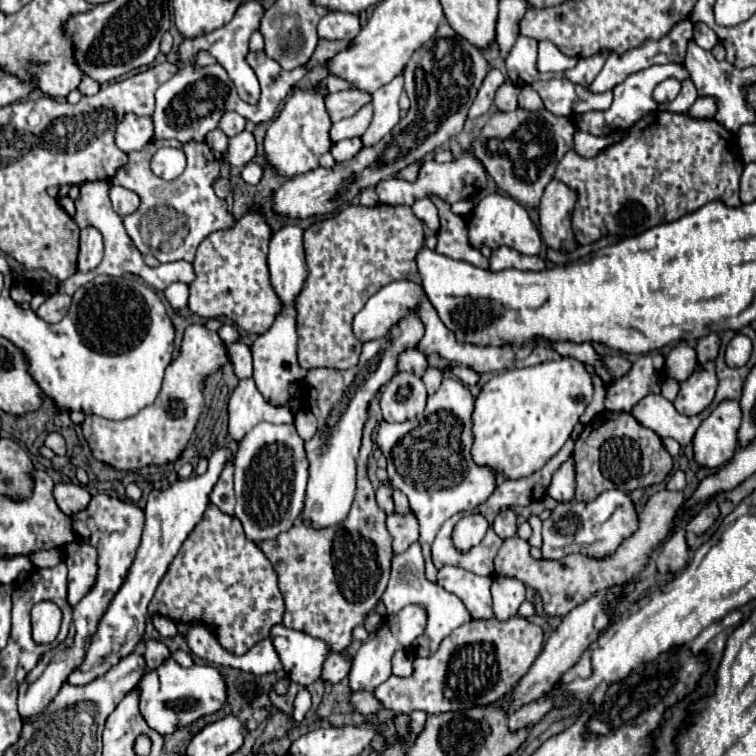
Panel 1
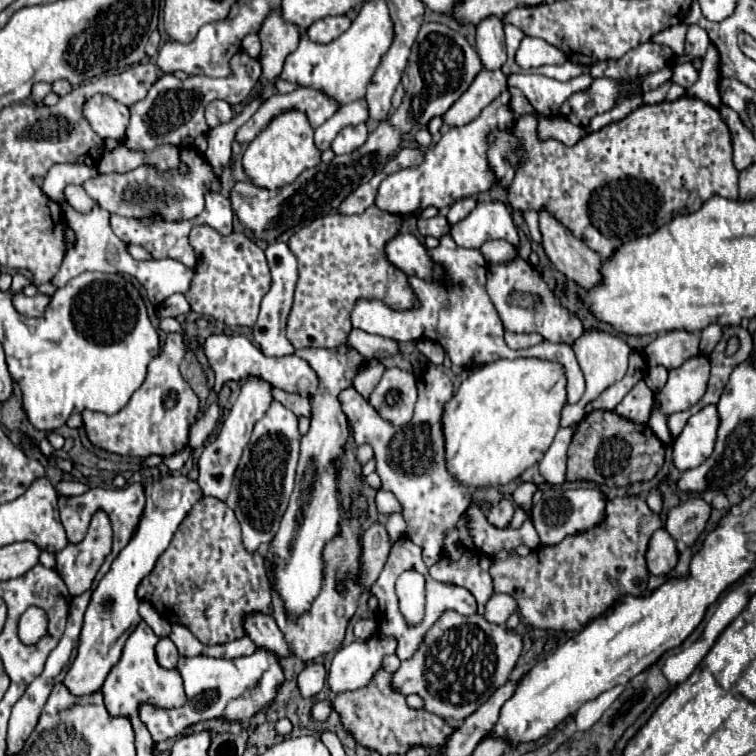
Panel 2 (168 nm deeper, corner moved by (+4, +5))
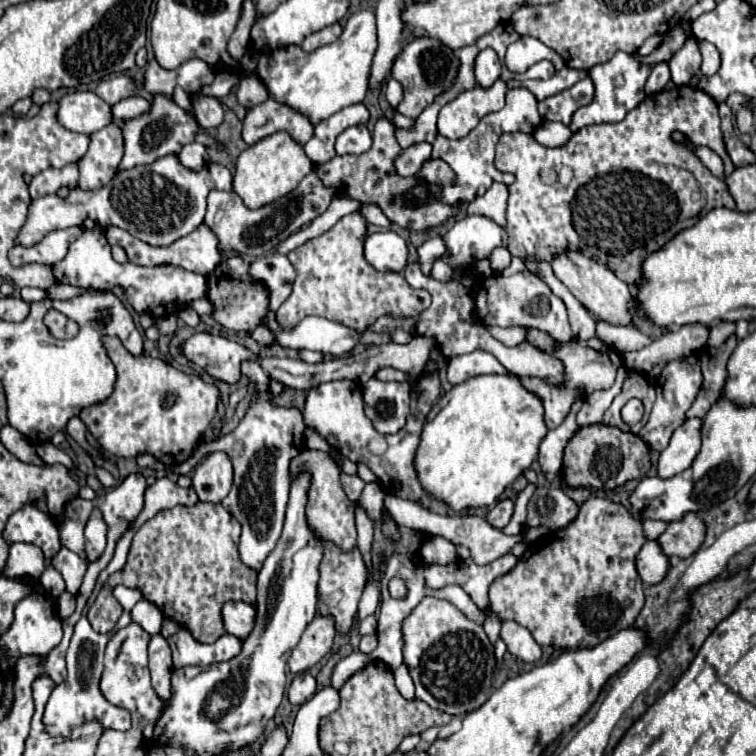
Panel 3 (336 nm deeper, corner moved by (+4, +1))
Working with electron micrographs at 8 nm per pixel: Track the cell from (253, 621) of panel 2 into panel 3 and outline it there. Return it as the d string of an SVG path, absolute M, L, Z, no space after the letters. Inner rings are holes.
M226 603L222 609L222 617L226 631L230 635L236 635L238 639L246 639L246 635L250 635L250 631L254 629L254 607L248 603Z

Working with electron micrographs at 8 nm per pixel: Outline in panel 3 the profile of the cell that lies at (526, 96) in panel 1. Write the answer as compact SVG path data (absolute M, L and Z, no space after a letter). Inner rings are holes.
M688 85L676 87L674 91L660 91L648 95L634 111L620 123L590 125L572 135L564 147L548 149L534 141L532 135L522 131L506 133L500 137L496 147L496 169L502 173L514 173L516 181L508 187L508 209L506 209L506 231L508 249L514 257L522 259L546 259L550 261L556 253L566 249L578 249L590 259L606 265L616 263L616 277L624 283L640 281L640 263L652 251L660 249L678 231L694 225L700 213L714 207L736 209L736 203L726 187L726 179L718 179L702 165L696 157L698 147L708 147L724 161L724 175L732 175L734 165L726 155L722 143L718 105L702 89ZM680 131L686 143L676 143L672 133Z

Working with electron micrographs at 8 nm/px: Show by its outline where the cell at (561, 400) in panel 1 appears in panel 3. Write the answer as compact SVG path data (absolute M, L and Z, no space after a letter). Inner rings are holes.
M478 375L454 385L430 411L422 441L416 451L416 471L422 487L448 503L454 511L470 507L488 507L496 503L502 491L514 483L538 457L538 443L546 437L544 405L538 395L528 391L516 375Z

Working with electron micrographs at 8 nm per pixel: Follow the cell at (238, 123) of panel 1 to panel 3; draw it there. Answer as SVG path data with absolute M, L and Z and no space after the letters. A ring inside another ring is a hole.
M198 97L194 101L194 113L202 129L216 129L224 121L224 109L214 97Z

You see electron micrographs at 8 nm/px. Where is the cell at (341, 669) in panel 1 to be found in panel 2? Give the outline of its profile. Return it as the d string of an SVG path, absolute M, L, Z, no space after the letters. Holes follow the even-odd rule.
M312 663L306 665L302 669L302 673L298 675L296 683L298 683L298 691L300 695L306 697L314 697L322 687L324 687L324 679L326 679L326 669L320 663Z

